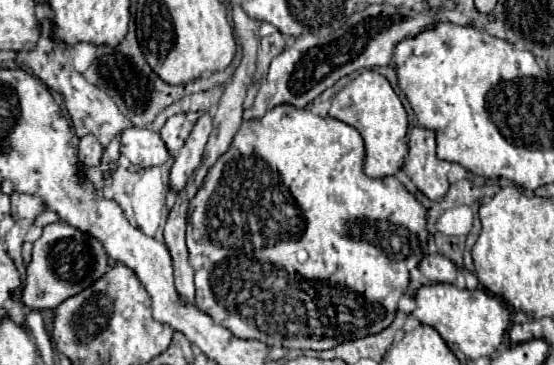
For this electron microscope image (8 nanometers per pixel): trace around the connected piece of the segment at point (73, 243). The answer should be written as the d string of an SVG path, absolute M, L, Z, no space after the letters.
M56 222L44 228L44 234L34 242L32 262L28 264L26 284L22 288L22 302L30 310L54 310L66 298L80 294L100 280L110 270L104 246L90 234L66 224Z

